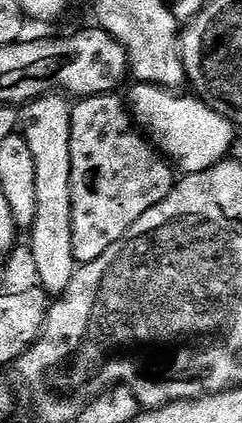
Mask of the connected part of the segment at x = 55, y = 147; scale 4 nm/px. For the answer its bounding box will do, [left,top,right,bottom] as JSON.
[19,93,78,297]

